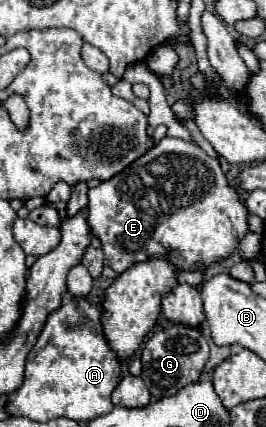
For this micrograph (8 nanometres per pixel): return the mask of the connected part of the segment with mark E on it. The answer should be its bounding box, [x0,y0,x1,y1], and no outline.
[88,136,248,274]

